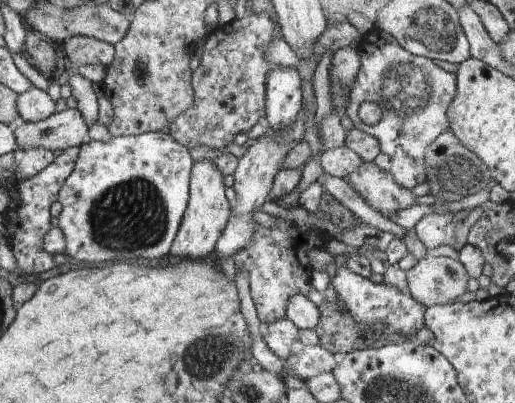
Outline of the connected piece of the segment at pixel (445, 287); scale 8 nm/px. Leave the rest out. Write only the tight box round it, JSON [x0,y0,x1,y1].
[407,257,468,308]

